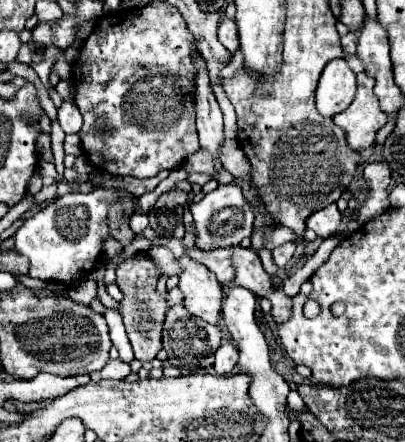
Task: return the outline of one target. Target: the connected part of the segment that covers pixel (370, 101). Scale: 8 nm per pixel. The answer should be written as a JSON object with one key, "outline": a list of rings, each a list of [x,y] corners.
{"outline":[[[364,72],[358,74],[358,90],[352,104],[332,116],[334,124],[346,132],[346,142],[352,150],[362,152],[374,144],[376,132],[386,124],[388,116],[382,112],[378,98],[372,92],[374,80]]]}

